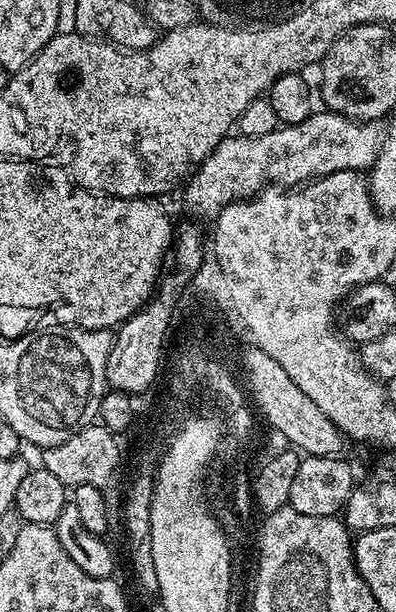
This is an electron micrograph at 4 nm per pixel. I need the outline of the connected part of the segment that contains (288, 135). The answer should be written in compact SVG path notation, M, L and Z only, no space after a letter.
M323 109L295 126L279 125L268 136L227 136L189 175L182 198L195 219L214 220L228 204L253 198L267 183L294 188L341 170L367 171L378 157L380 130L376 127L374 122L353 122Z

